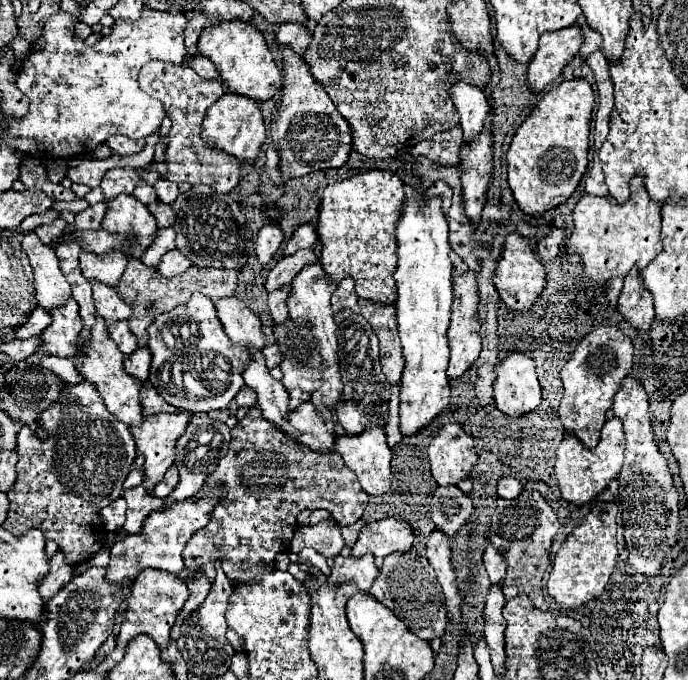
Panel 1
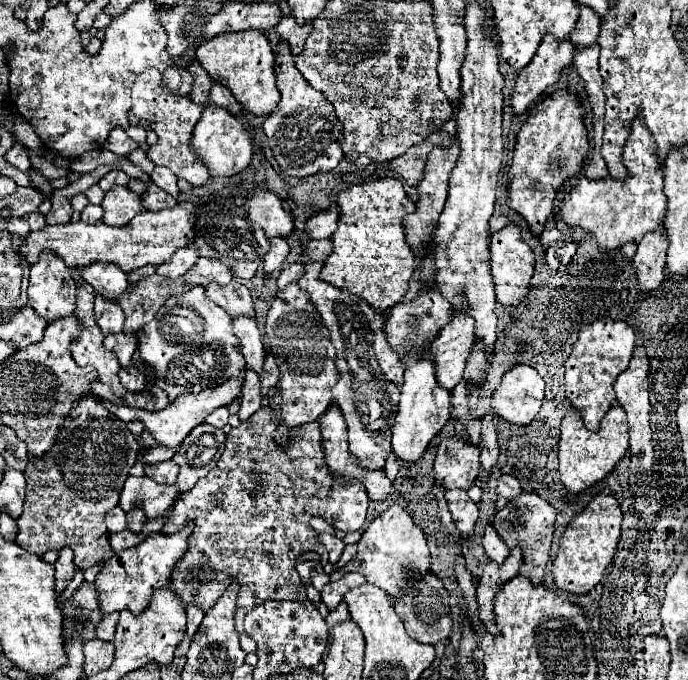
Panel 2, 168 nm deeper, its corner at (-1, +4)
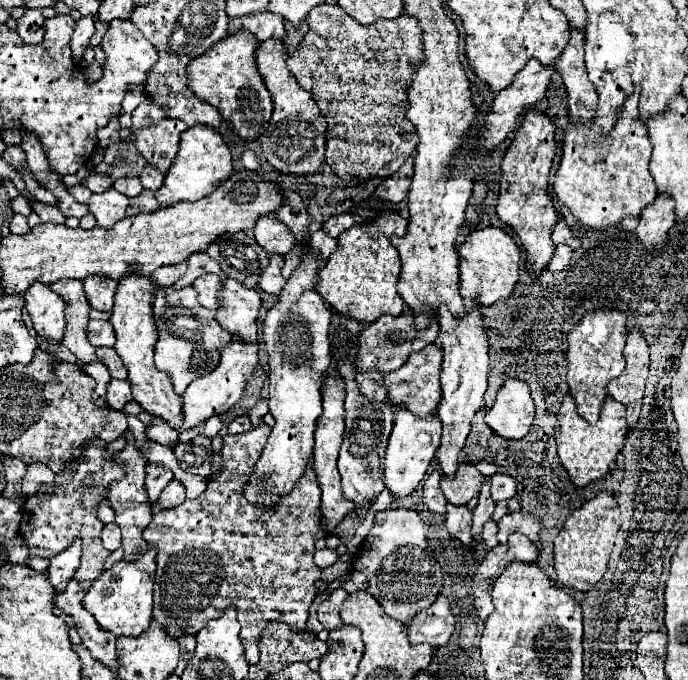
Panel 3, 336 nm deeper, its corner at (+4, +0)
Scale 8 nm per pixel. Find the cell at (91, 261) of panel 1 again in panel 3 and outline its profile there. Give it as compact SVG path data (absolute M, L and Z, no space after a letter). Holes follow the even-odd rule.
M87 277L83 285L85 285L85 295L87 295L91 309L111 311L115 285L117 285L115 281L109 281L105 277Z

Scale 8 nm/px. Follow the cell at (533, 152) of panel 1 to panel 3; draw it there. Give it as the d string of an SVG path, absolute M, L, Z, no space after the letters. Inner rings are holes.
M529 109L523 117L521 127L515 133L515 139L505 151L501 163L501 189L497 201L497 217L507 223L515 235L519 237L521 245L525 247L525 267L533 275L543 271L555 251L551 241L553 225L557 223L557 211L551 203L547 193L549 187L549 167L555 157L555 125L543 113Z

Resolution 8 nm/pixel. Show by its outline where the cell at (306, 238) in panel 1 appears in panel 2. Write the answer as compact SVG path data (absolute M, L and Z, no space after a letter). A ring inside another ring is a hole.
M318 211L306 221L306 235L308 239L328 239L338 221L338 211Z

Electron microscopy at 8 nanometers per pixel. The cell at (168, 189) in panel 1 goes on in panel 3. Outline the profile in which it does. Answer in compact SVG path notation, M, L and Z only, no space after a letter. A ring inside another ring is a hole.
M147 163L145 169L141 171L139 179L141 179L141 183L143 183L145 189L149 189L149 191L157 191L157 189L163 185L165 175L163 175L155 165L149 165L149 163Z

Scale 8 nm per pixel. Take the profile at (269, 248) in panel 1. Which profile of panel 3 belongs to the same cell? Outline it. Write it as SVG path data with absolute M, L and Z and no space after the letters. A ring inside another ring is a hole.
M277 255L277 257L271 257L269 259L269 267L265 269L265 273L261 275L261 291L269 293L269 295L279 295L283 285L285 285L285 277L281 275L281 267L283 267L283 257Z

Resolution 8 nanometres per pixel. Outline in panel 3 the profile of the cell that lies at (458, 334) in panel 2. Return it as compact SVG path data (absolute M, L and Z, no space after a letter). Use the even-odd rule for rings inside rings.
M427 345L425 349L411 353L409 361L399 367L397 371L391 371L385 375L385 387L387 387L387 401L405 407L417 417L427 417L435 413L437 401L441 399L441 385L439 385L439 373L441 373L441 349L435 345Z

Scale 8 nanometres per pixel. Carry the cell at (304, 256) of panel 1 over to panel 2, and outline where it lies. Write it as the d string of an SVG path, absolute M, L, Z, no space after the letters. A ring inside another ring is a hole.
M322 239L322 241L308 241L304 253L300 255L302 265L306 265L308 261L324 261L328 255L332 253L332 241L330 239Z

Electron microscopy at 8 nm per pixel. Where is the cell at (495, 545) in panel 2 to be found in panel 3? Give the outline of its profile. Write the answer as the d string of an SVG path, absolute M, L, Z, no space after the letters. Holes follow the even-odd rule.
M489 519L483 527L483 541L485 541L487 549L493 549L493 547L499 545L499 541L497 541L497 523L493 519Z

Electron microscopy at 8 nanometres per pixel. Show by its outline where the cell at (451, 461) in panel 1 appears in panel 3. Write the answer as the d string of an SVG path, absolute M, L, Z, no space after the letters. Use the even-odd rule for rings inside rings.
M461 463L453 479L443 477L441 489L449 503L467 505L473 497L479 495L483 481L485 481L485 477L471 463Z

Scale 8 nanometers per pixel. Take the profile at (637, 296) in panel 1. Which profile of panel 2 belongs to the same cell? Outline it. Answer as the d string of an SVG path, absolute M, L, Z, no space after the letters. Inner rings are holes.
M658 229L658 233L646 233L646 237L638 243L632 263L636 271L636 283L642 291L652 291L664 281L666 241L662 229Z

